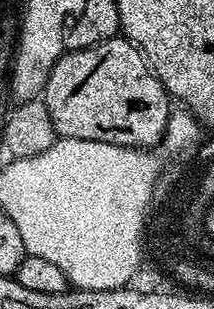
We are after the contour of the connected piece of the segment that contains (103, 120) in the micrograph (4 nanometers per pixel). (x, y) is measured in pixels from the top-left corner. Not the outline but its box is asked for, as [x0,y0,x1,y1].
[44,36,172,148]

